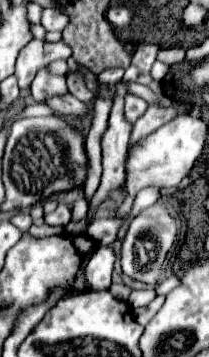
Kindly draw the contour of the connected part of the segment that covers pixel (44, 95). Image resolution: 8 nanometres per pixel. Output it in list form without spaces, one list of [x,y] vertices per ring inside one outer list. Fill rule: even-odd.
[[[48,66],[37,73],[37,78],[31,84],[31,96],[39,104],[43,104],[45,100],[55,98],[55,96],[65,96],[67,92],[69,90],[67,90],[65,76],[50,74]]]

